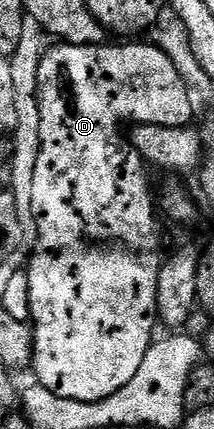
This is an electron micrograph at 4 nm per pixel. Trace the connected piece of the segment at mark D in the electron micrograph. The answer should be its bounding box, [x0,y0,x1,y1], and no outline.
[28,41,196,403]

